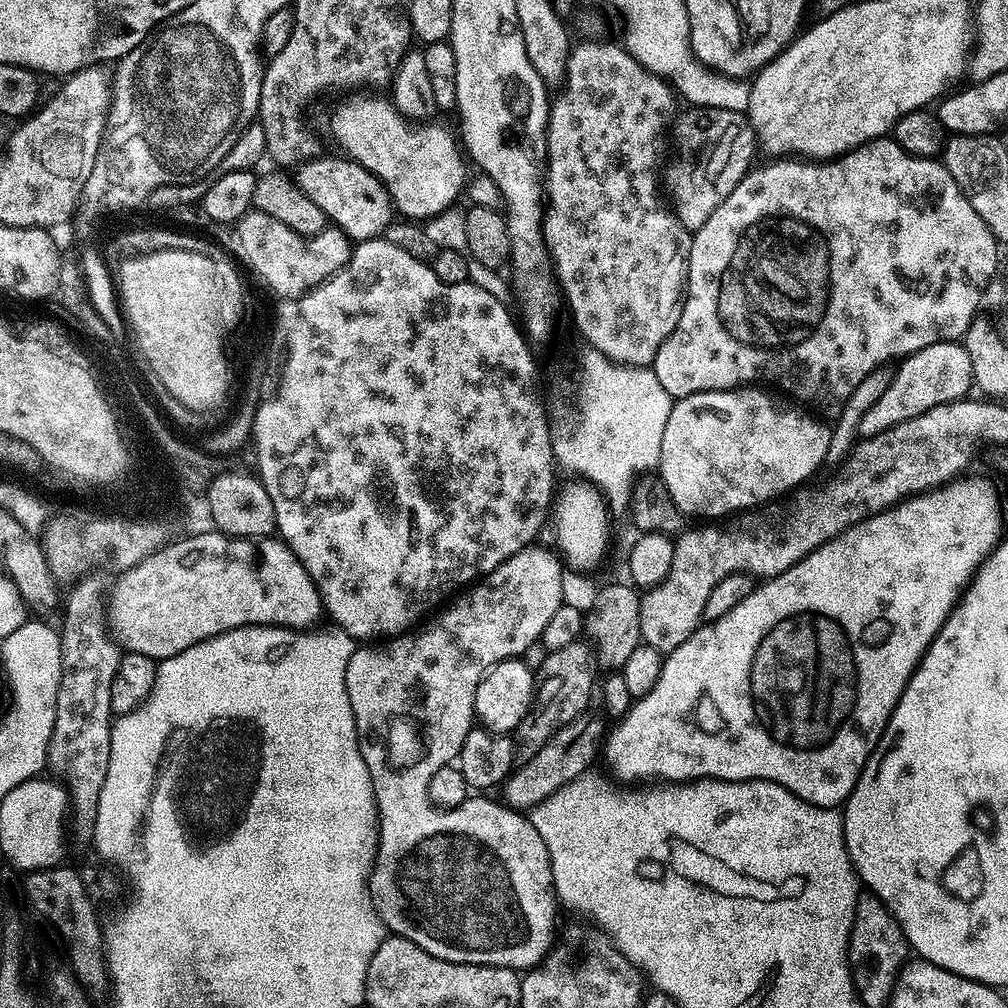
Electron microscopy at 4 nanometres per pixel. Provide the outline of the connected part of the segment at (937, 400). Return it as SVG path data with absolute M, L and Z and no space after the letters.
M939 340L899 361L890 386L886 386L886 394L882 394L882 398L878 398L878 402L874 402L862 417L859 435L867 438L882 434L882 430L890 430L898 426L898 422L906 422L910 418L918 418L918 414L926 414L926 410L934 410L934 406L965 399L973 388L970 354L963 343Z

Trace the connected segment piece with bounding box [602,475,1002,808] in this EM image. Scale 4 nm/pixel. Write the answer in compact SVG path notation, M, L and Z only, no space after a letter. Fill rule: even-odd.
M971 476L954 479L921 496L910 496L892 508L887 508L885 512L858 522L853 528L848 528L833 540L827 540L822 546L818 546L804 560L790 566L790 570L765 579L761 588L760 585L753 587L752 593L742 598L742 602L738 602L738 606L734 606L730 614L697 628L693 636L682 642L682 646L664 656L662 674L658 674L654 690L639 697L619 717L617 724L620 725L613 730L609 740L607 737L603 741L602 756L604 754L612 763L613 774L620 780L650 780L646 782L769 780L819 808L843 805L854 790L874 746L882 738L884 727L888 725L896 703L902 698L908 679L915 674L924 651L930 647L932 639L955 608L976 569L984 563L992 549L1001 543L1000 500L982 477Z

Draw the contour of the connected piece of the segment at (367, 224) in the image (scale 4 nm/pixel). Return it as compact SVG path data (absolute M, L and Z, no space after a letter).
M324 156L321 160L308 160L294 175L294 182L318 206L335 227L341 228L349 240L377 239L394 219L394 205L384 184L370 170L347 158Z

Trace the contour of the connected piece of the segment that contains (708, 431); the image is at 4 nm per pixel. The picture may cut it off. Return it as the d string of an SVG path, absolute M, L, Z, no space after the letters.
M741 386L727 392L690 394L673 403L670 418L666 418L666 430L662 430L658 475L664 479L663 491L685 518L728 518L767 505L780 498L776 496L810 479L819 470L820 463L827 461L831 427L799 407L783 408L775 404L763 391L767 392L760 386Z

